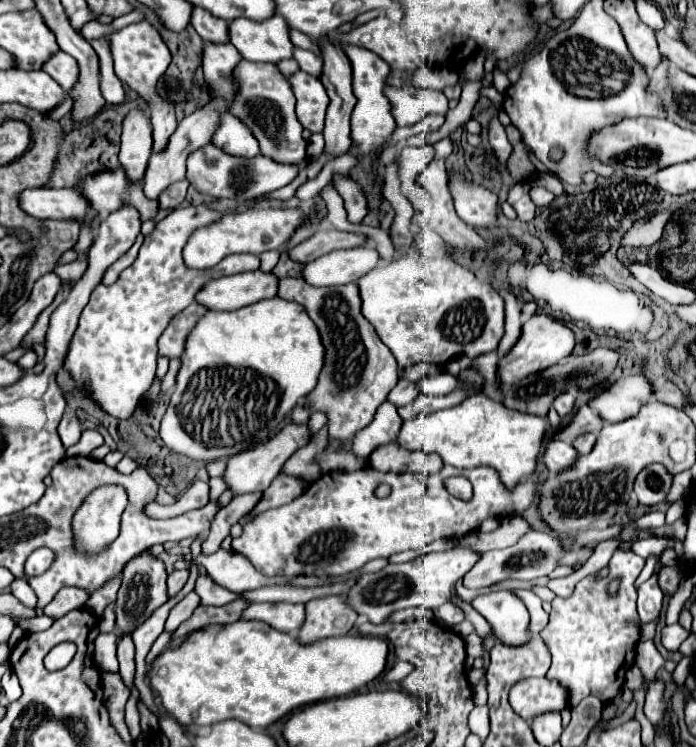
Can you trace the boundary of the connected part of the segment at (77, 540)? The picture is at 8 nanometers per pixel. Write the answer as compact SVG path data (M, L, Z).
M100 486L100 490L92 490L88 498L84 500L84 506L74 514L72 520L72 534L74 534L74 546L78 552L90 556L100 554L100 550L106 550L120 532L120 518L128 506L128 494L122 486Z

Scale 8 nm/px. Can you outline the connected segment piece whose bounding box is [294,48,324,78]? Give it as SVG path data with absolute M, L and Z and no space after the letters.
M296 48L294 50L294 60L300 64L300 70L320 78L320 66L324 66L320 62L320 56L316 56L314 52L308 52L308 50L302 50L302 48Z

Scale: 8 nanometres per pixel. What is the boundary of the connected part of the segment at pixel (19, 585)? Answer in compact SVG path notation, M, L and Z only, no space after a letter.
M14 580L12 582L12 594L28 608L36 608L36 594L34 590L28 586L26 580Z

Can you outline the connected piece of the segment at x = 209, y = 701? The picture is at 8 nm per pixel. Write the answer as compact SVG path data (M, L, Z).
M236 620L224 626L206 626L164 650L150 670L150 686L160 696L166 712L182 726L212 726L224 720L242 720L248 726L268 728L290 712L330 698L358 692L386 670L388 642L378 636L340 636L300 644L298 638L274 630L260 620Z

